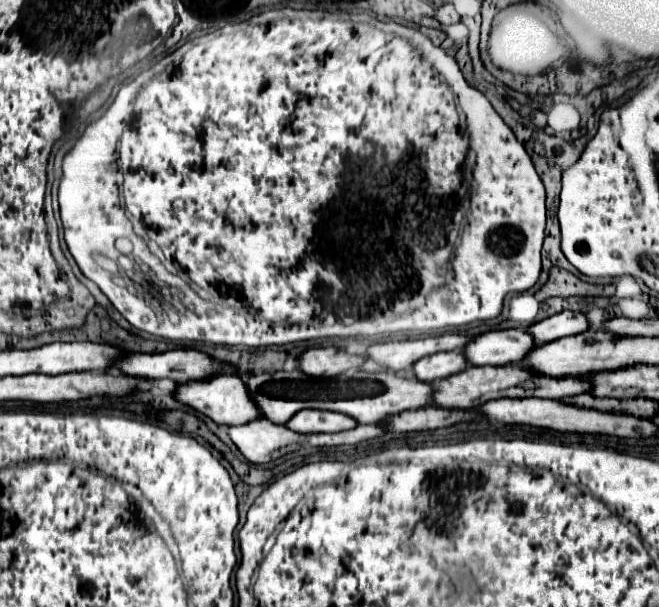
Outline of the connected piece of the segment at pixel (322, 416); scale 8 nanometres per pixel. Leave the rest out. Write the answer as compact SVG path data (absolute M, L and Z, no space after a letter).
M302 410L292 420L288 420L284 426L292 428L292 432L300 434L318 434L318 432L342 432L348 428L356 428L356 420L352 420L346 414L340 412L320 412L320 410Z

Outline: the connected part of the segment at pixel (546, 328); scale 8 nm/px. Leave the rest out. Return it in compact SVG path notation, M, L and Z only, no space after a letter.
M560 312L554 314L542 322L536 322L528 328L528 334L534 336L536 344L546 344L564 336L572 336L572 334L580 334L584 330L588 330L588 320L584 314L580 312Z

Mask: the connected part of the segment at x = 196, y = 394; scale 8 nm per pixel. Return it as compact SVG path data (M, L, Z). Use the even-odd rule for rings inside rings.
M238 374L232 376L212 376L206 380L194 380L188 384L178 384L174 390L174 398L180 404L186 404L190 408L194 408L196 412L212 418L216 424L246 424L250 420L260 418L260 412L256 410L256 406L252 404L248 392L246 392L246 384L240 380Z

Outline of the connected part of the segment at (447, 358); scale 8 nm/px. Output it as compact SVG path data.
M452 350L452 352L440 352L440 354L420 358L412 366L412 372L420 382L432 384L432 382L436 382L440 378L448 378L464 368L466 368L464 354L460 354L460 350Z

